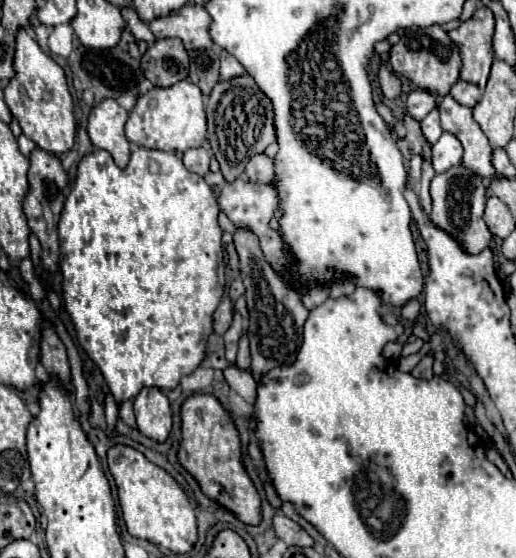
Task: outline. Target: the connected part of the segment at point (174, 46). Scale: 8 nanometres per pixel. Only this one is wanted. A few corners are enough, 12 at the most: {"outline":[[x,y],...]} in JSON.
{"outline":[[178,38],[158,40],[142,56],[144,76],[168,88],[188,76]]}

